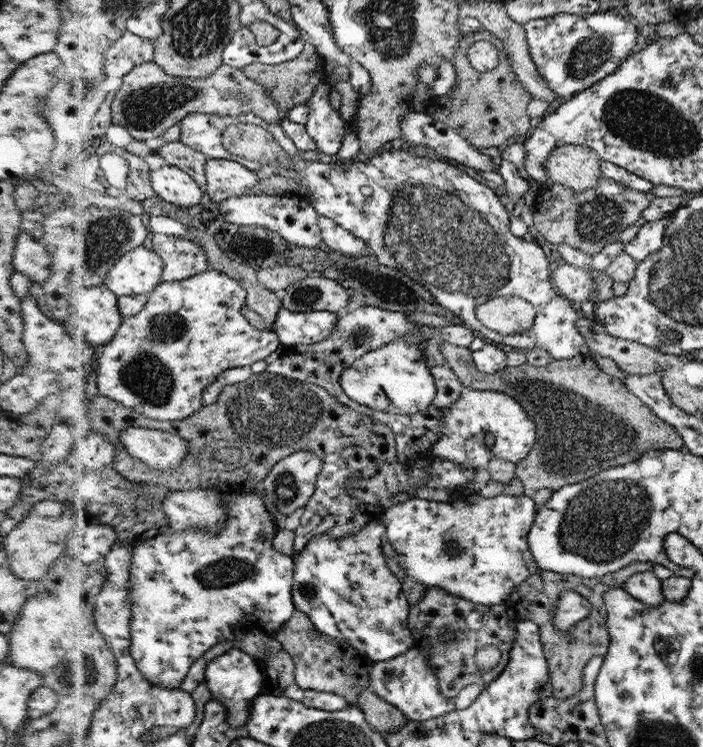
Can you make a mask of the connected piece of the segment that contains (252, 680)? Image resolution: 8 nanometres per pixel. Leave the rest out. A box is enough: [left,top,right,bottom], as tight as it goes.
[207,649,266,729]

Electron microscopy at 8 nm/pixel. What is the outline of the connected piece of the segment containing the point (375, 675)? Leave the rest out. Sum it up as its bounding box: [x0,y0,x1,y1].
[369,648,457,721]

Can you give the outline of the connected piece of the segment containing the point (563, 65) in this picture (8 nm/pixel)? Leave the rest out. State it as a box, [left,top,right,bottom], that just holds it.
[524,9,640,99]

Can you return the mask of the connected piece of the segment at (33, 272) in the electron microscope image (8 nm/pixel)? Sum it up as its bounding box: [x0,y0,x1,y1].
[13,227,51,286]

